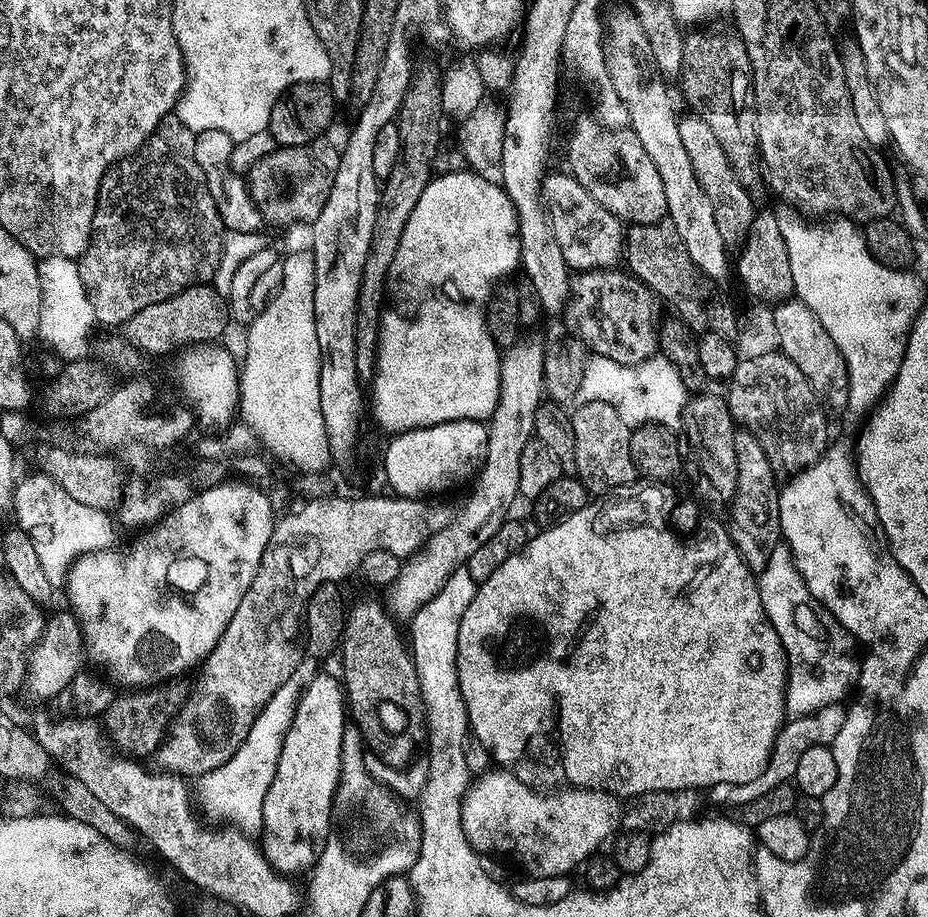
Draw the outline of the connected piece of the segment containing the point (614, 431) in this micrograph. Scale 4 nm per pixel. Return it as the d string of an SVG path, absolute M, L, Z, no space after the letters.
M591 401L576 404L571 411L571 425L574 429L575 462L577 475L587 491L600 494L635 483L638 469L633 455L630 454L632 429L622 422L614 406L608 402Z

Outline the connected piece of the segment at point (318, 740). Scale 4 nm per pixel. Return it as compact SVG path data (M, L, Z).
M317 674L301 692L296 717L274 770L274 782L270 782L270 790L264 795L262 849L268 863L280 874L307 873L316 863L317 846L328 840L332 795L340 781L340 755L346 731L341 723L346 714L346 698L337 684L332 677Z

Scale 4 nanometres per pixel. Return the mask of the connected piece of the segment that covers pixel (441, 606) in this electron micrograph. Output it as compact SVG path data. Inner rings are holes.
M460 566L449 575L440 593L427 600L410 621L410 655L419 680L418 692L456 692L460 685L456 659L458 658L458 626L466 606L474 602L478 581L470 578L467 567Z

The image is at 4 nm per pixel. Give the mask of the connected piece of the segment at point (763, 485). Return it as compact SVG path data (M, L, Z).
M737 431L734 450L736 451L737 484L736 492L730 499L732 521L727 521L726 527L732 535L734 546L742 554L749 572L759 574L762 570L766 570L766 562L770 562L770 554L774 554L776 545L782 540L780 530L781 489L776 488L778 478L772 471L772 467L768 465L764 451L747 432Z

